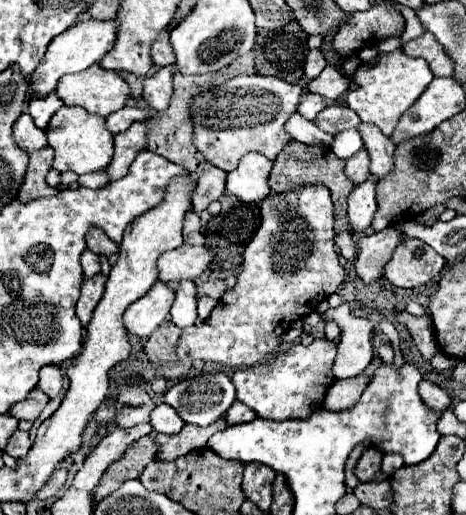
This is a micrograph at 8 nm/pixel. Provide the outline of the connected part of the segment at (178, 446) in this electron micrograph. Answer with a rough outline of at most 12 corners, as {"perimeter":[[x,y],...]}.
{"perimeter":[[186,424],[176,436],[156,434],[156,460],[176,460],[226,428],[212,426]]}

